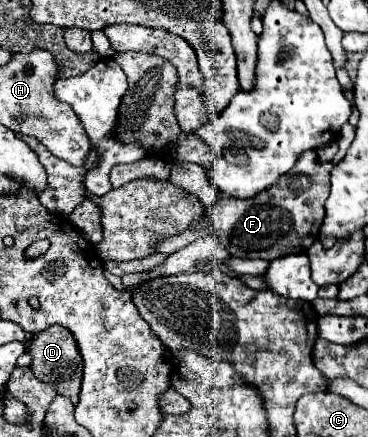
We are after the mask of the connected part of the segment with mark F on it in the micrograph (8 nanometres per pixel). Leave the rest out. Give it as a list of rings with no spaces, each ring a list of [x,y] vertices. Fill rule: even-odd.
[[[314,150],[302,154],[290,174],[284,174],[278,184],[258,194],[252,200],[236,200],[222,196],[214,206],[214,232],[218,234],[230,256],[274,260],[286,254],[306,252],[306,238],[314,242],[318,238],[320,224],[324,220],[324,202],[330,194],[330,170],[334,162],[322,162]]]

